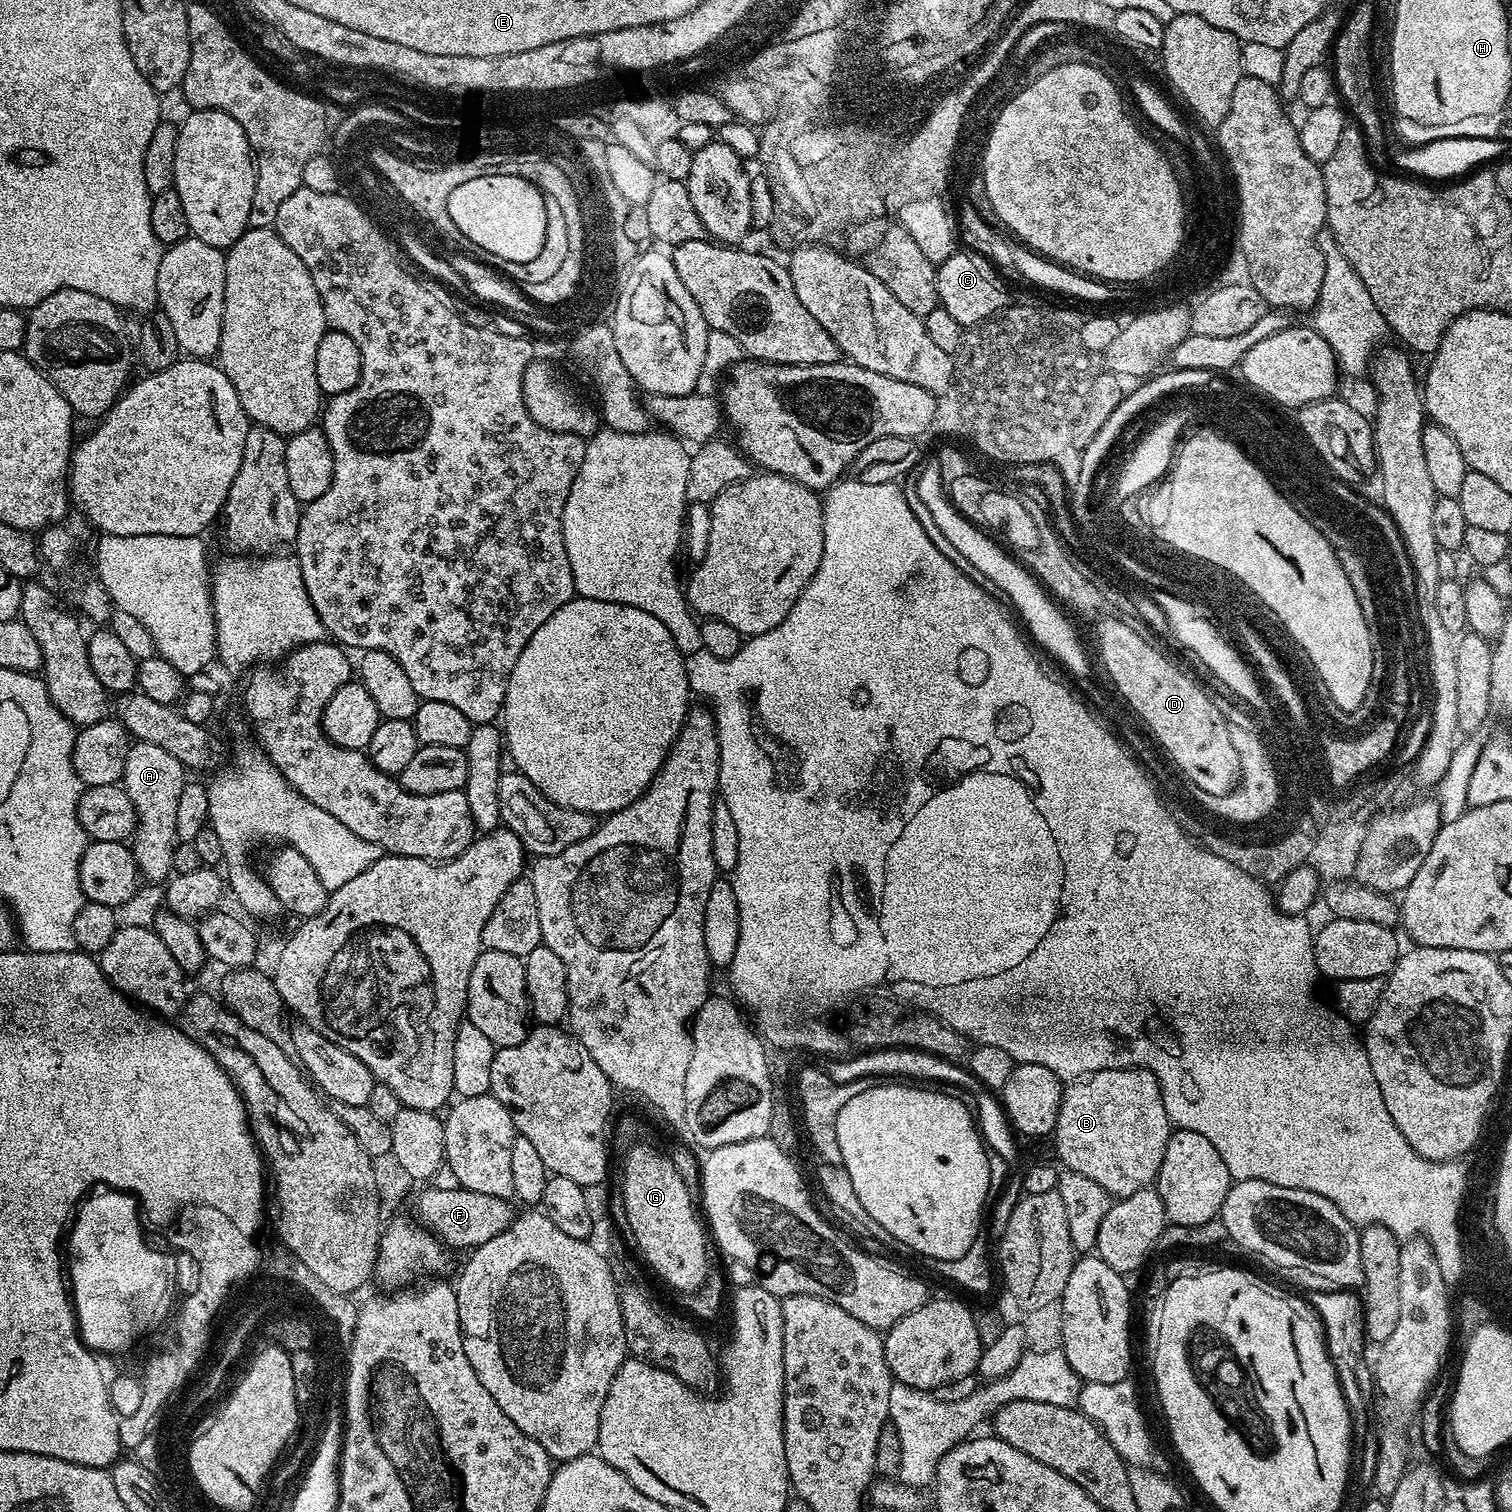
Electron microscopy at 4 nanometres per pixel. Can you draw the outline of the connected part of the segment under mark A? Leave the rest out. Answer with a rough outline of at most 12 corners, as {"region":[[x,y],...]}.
{"region":[[150,742],[126,754],[141,877],[163,885],[186,769]]}

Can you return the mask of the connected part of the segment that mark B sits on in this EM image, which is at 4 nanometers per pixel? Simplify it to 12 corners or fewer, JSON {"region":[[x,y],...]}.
{"region":[[1156,1075],[1065,1087],[1054,1141],[1109,1197],[1155,1181],[1173,1131]]}

